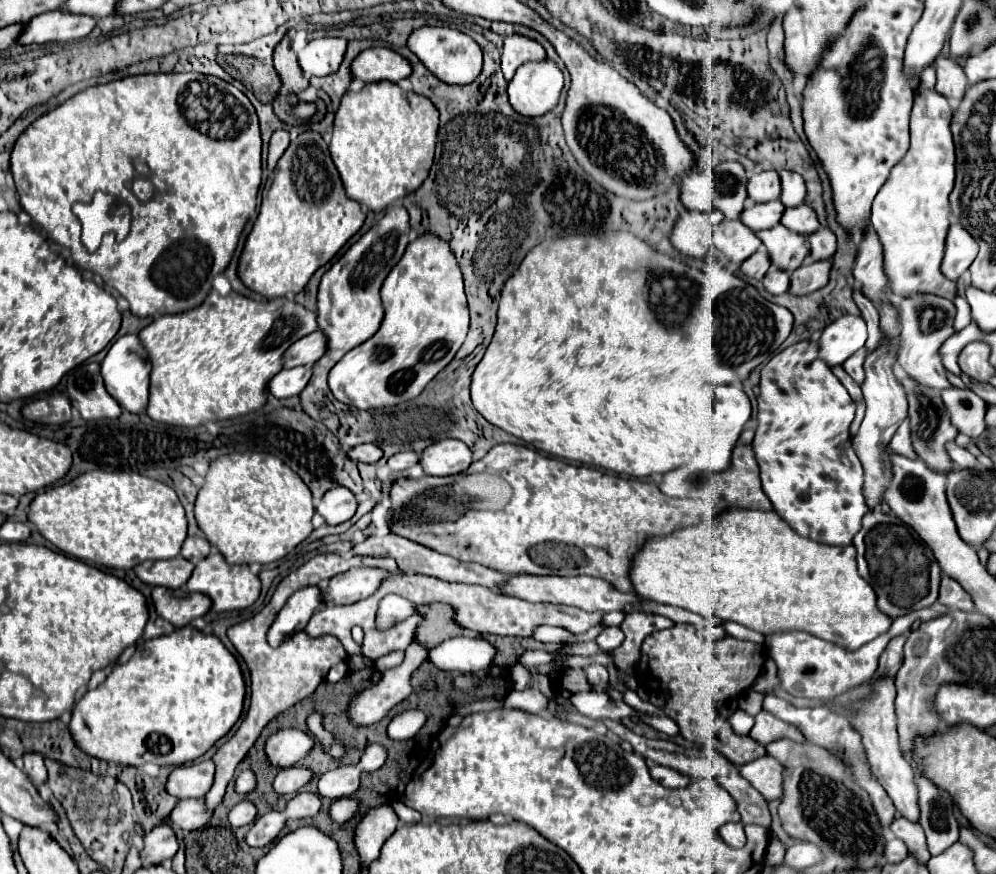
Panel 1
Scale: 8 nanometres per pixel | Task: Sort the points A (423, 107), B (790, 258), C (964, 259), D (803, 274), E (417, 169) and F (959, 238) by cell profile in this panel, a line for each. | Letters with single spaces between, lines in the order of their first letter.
A E
B
C F
D

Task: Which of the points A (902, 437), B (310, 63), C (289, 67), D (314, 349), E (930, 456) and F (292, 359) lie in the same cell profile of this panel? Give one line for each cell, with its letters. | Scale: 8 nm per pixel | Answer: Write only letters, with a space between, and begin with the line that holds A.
A
B
C
D F
E

